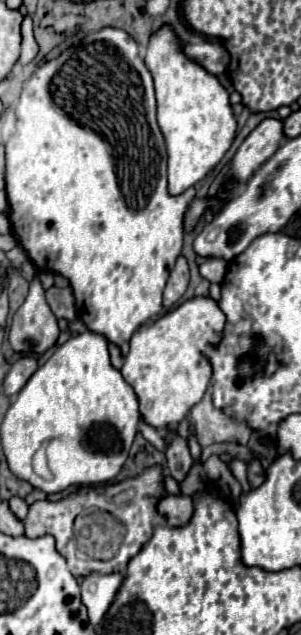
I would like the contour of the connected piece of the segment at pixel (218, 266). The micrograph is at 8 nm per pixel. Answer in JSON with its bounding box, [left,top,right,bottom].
[200,259,226,283]

